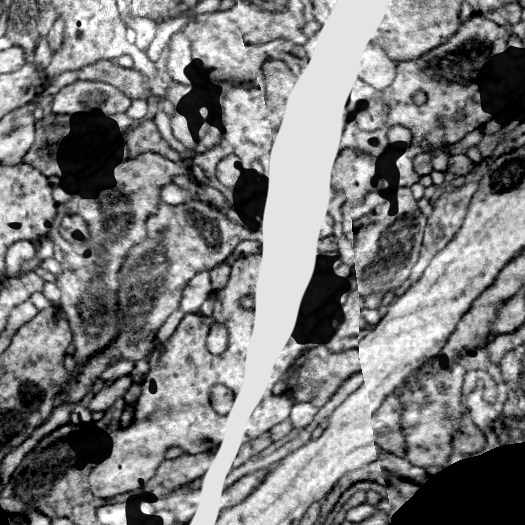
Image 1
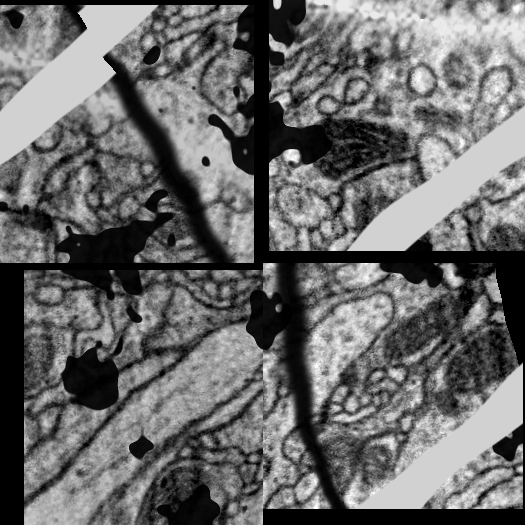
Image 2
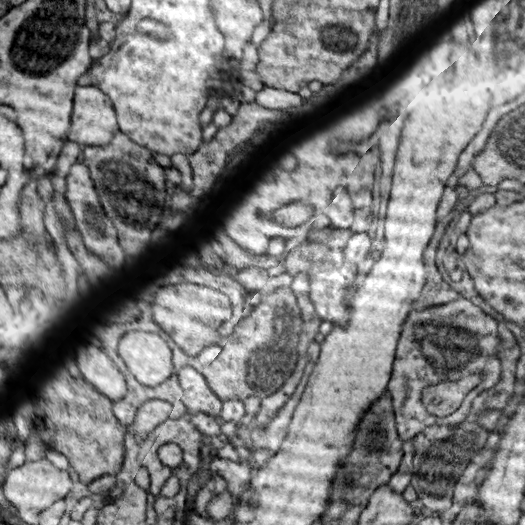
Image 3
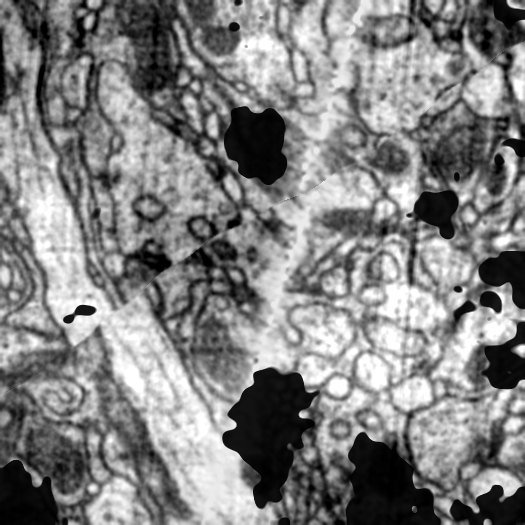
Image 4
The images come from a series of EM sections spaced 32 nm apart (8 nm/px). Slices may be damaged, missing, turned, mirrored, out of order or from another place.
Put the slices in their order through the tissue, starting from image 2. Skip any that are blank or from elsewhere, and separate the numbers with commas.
2, 1, 4, 3

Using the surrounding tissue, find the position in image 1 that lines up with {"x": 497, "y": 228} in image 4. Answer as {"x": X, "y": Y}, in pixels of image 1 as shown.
{"x": 139, "y": 79}

